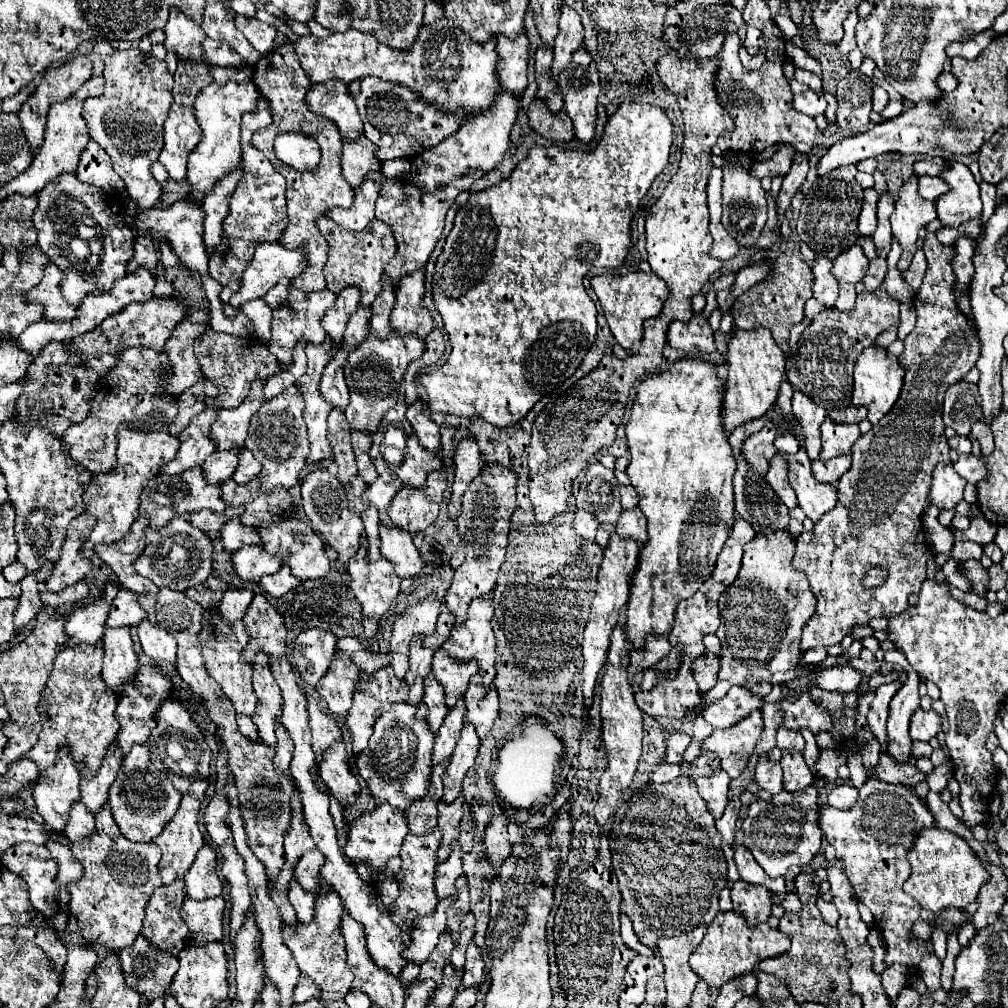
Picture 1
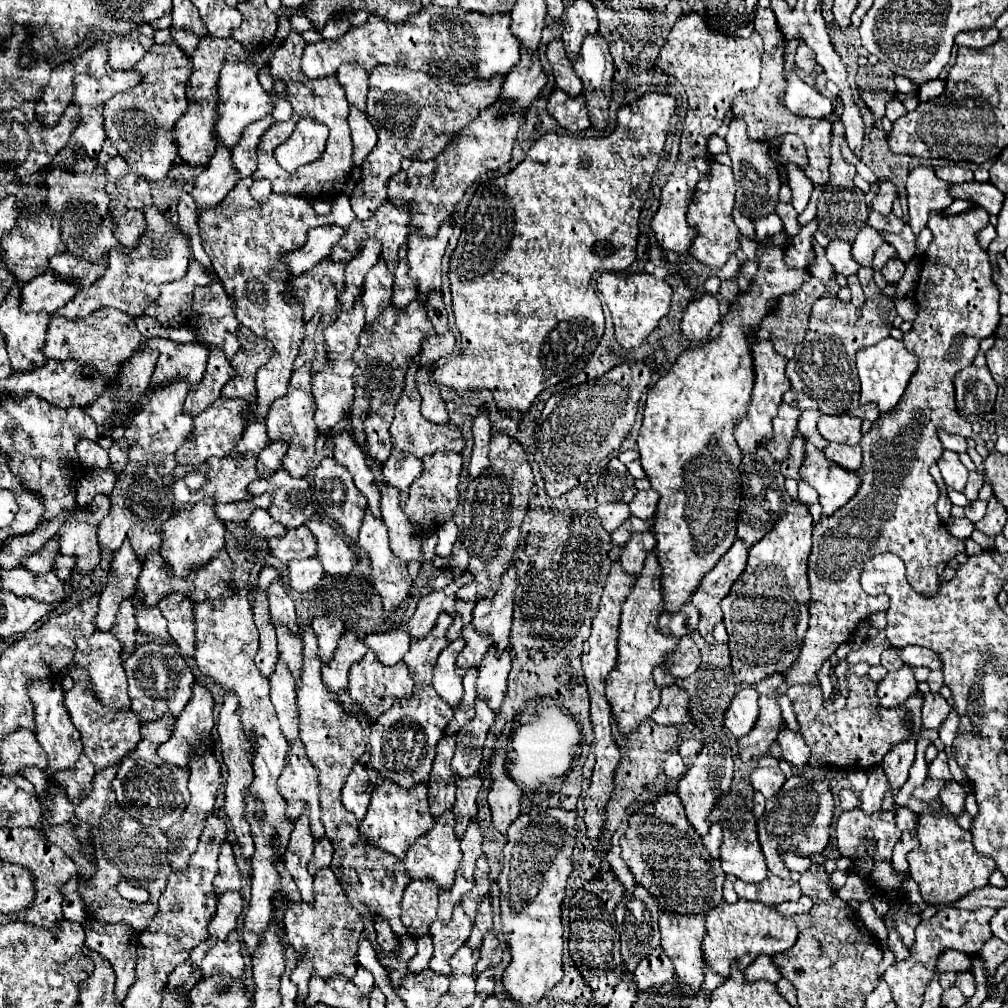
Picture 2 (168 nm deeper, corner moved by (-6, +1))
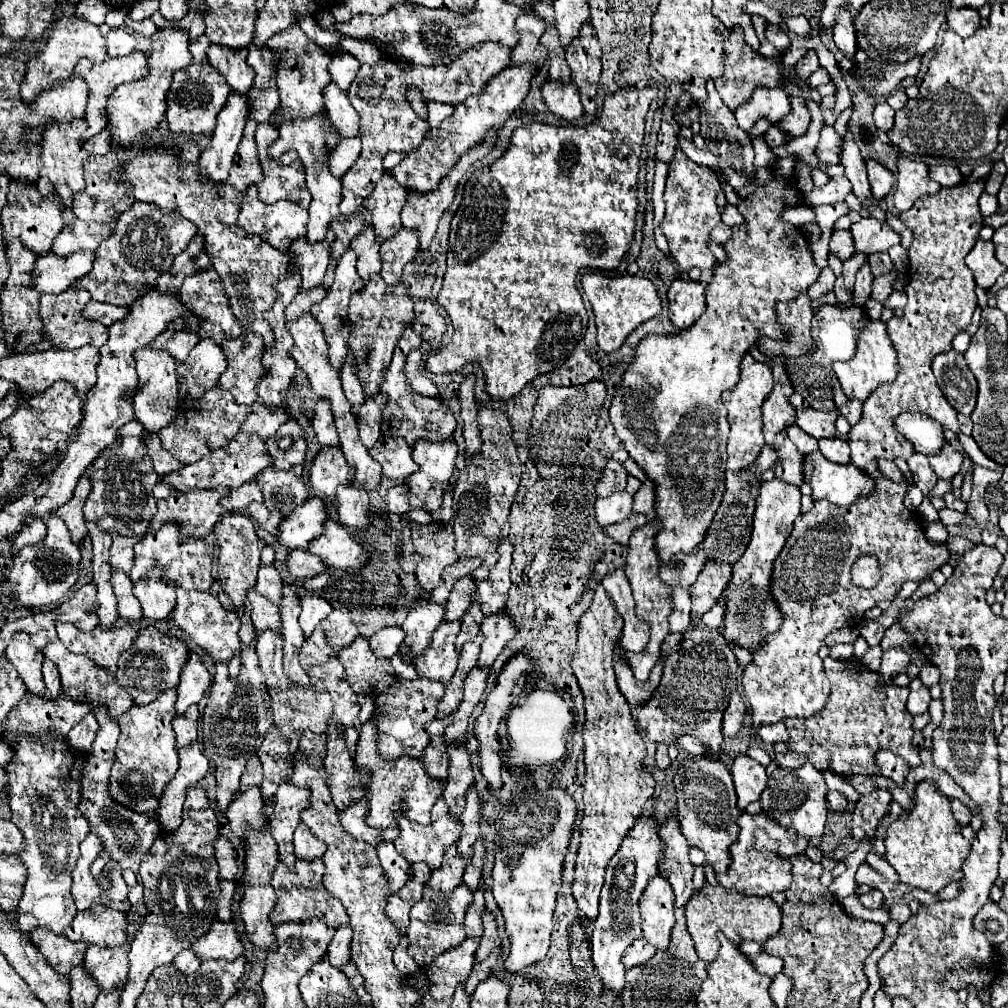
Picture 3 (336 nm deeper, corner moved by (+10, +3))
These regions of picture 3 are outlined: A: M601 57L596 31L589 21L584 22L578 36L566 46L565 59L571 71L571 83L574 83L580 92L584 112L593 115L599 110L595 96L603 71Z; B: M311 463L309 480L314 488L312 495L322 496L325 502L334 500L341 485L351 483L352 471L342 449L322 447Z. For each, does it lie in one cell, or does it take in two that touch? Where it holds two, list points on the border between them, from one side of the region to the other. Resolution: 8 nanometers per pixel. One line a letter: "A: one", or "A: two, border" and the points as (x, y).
A: one
B: one

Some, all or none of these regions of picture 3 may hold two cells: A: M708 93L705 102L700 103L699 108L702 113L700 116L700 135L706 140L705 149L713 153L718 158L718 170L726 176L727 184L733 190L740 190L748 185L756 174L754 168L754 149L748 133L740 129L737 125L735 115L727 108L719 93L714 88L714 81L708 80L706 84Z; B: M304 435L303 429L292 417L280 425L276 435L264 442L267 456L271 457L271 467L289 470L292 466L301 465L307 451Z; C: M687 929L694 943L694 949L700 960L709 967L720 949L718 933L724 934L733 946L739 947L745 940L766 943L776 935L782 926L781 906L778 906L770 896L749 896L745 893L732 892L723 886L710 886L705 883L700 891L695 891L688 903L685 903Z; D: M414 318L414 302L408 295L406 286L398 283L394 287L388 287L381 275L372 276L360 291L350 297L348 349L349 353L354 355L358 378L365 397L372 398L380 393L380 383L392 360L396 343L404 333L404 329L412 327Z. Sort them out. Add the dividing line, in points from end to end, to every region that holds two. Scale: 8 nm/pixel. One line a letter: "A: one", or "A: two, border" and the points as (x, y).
A: one
B: one
C: one
D: one

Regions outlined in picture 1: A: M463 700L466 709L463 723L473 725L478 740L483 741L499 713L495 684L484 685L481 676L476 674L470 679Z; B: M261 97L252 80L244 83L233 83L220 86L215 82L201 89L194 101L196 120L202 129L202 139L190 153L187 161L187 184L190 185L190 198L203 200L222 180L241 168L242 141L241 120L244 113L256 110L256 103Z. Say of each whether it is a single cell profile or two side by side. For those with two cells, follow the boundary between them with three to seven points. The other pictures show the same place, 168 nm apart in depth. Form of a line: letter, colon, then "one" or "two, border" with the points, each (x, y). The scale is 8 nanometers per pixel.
A: one
B: one

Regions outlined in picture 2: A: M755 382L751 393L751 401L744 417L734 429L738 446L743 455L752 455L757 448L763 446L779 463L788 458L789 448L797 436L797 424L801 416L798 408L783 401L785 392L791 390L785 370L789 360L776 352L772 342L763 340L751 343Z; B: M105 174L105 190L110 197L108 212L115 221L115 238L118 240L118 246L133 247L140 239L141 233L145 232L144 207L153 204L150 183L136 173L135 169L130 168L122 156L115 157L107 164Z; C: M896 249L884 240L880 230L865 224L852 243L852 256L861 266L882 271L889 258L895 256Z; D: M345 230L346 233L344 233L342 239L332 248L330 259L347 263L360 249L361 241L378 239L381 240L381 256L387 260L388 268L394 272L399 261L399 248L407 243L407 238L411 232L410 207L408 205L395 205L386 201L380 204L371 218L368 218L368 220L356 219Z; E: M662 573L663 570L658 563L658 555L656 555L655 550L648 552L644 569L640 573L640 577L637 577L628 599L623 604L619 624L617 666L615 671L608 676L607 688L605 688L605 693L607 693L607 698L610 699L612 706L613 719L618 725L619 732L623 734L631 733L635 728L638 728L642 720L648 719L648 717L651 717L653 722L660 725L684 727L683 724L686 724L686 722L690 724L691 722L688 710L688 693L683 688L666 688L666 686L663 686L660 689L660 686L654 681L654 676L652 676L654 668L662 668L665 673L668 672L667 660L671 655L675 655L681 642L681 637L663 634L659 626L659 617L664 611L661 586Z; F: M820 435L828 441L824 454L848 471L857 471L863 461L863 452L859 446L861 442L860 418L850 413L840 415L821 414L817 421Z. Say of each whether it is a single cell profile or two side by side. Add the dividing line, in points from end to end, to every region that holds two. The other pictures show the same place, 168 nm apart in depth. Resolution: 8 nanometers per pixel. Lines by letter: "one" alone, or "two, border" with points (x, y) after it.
A: two, border (782, 400), (777, 414), (772, 421), (772, 438), (761, 445)
B: one
C: two, border (886, 243), (884, 242), (873, 255), (871, 267)
D: one
E: two, border (661, 689), (659, 701), (650, 714), (651, 716)
F: two, border (829, 443), (835, 441), (848, 445), (858, 445)

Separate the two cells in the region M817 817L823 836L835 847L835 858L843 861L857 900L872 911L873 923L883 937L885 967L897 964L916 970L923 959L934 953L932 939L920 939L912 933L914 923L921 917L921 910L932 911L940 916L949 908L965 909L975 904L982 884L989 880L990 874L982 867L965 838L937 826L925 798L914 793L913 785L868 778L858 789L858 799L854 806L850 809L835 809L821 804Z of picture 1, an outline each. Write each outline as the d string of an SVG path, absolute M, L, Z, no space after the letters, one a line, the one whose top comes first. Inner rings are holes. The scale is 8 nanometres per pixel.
M868 778L858 789L858 799L850 809L835 809L830 805L819 805L818 826L826 841L835 847L835 858L843 861L846 876L854 888L855 896L860 903L864 903L874 916L874 924L883 937L885 954L883 966L904 965L916 970L920 962L932 955L932 939L920 939L912 933L912 927L918 919L922 907L903 890L903 884L910 876L911 865L907 855L914 842L918 839L922 829L937 827L936 819L929 809L925 798L914 793L913 785L886 783L879 779Z
M938 826L922 829L910 848L907 859L911 865L911 873L903 884L903 890L922 909L932 911L937 916L949 908L961 910L975 904L982 884L986 884L990 877L965 838Z

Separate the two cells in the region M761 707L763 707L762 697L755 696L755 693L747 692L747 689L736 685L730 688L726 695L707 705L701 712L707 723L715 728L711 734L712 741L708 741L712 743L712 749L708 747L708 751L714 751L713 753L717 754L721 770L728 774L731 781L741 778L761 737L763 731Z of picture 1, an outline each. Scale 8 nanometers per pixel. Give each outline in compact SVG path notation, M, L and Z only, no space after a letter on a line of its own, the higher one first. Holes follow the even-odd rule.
M736 685L726 695L707 705L701 715L713 728L727 729L742 721L751 712L760 711L761 707L762 697Z
M761 711L751 712L742 721L727 729L715 728L712 735L712 749L708 751L717 754L721 765L730 780L738 780L747 769L749 759L763 731L763 716Z

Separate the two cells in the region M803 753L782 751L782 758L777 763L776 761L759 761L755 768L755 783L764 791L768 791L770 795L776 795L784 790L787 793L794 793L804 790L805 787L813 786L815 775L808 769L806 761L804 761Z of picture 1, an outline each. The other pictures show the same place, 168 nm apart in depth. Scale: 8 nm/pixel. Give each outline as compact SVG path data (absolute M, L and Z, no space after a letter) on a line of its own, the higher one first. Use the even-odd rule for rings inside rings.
M782 751L779 763L783 769L783 790L787 793L804 790L805 787L813 786L815 782L815 775L808 769L802 754Z
M759 761L755 768L755 783L770 795L776 795L783 790L783 769L776 761Z

